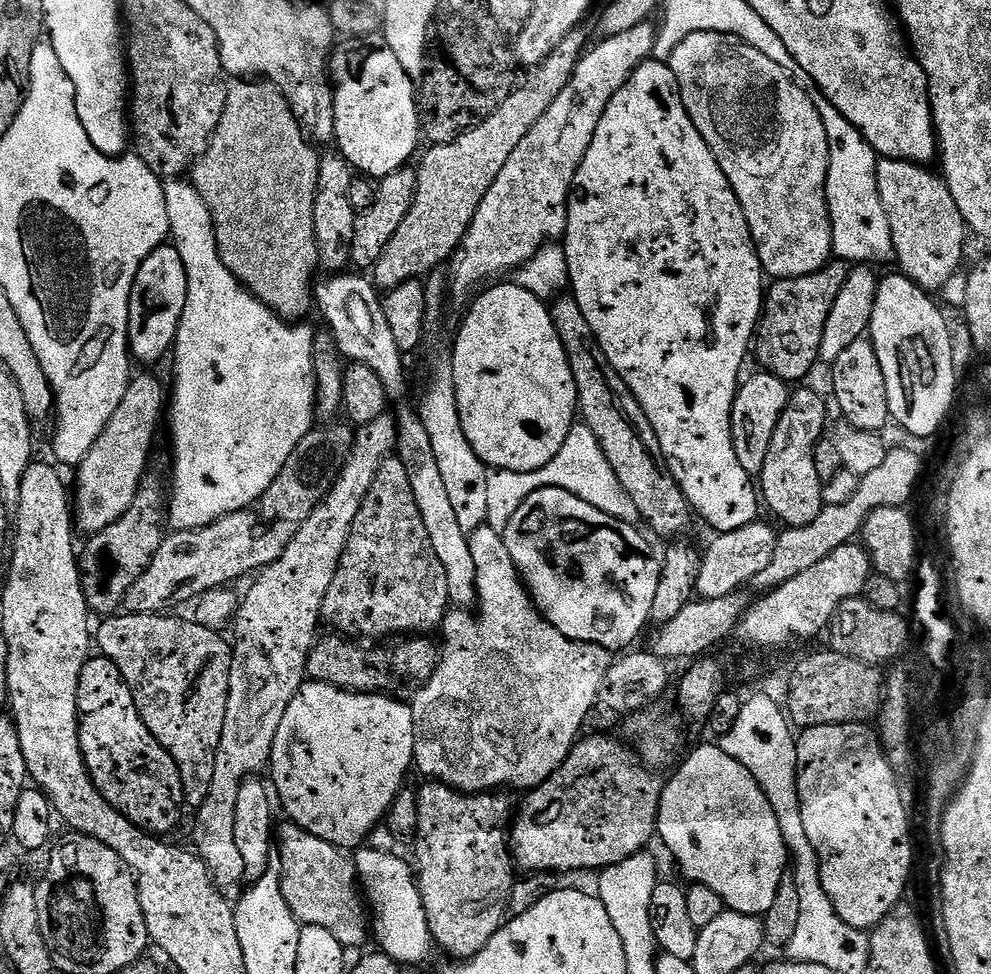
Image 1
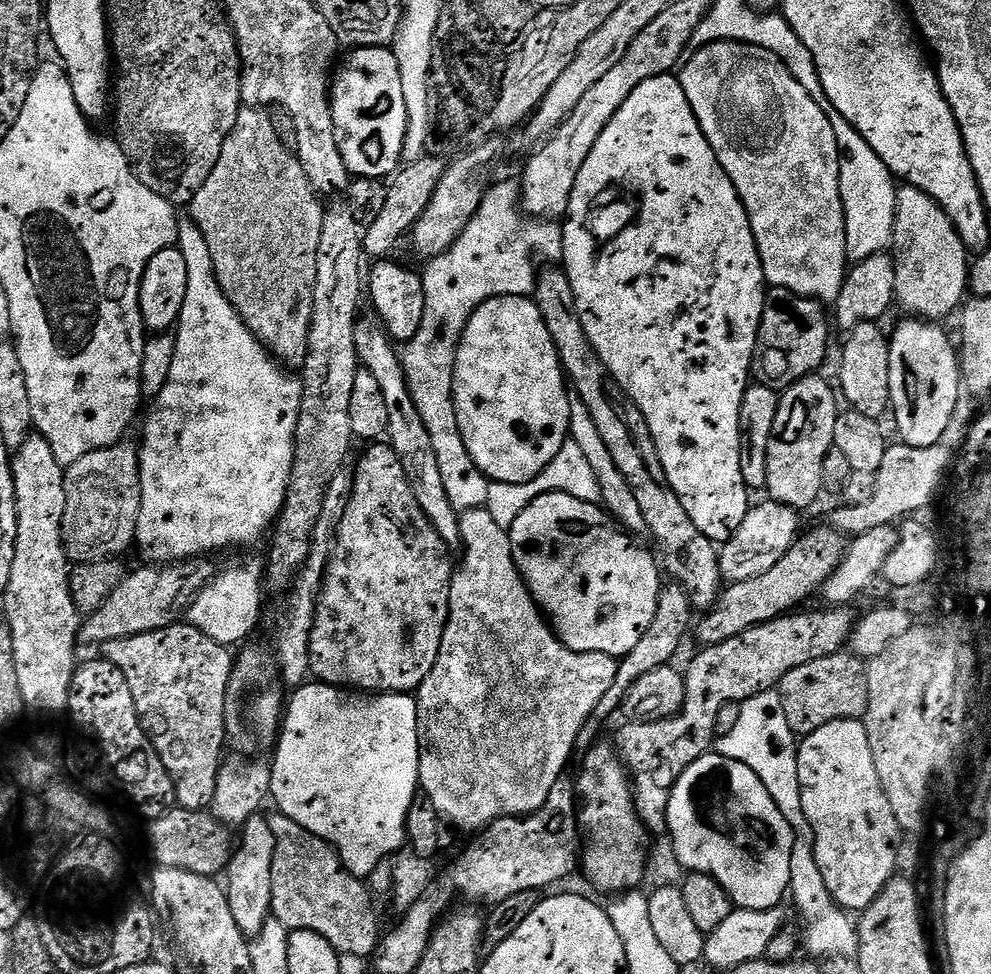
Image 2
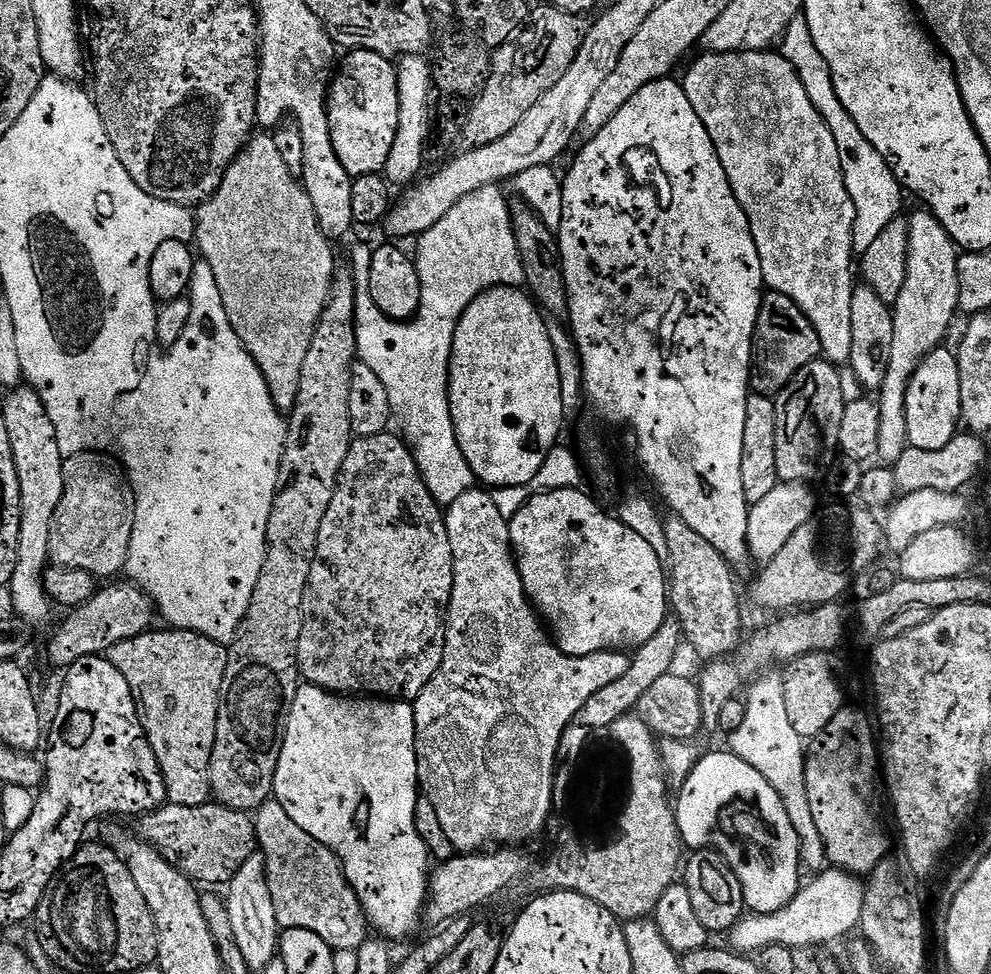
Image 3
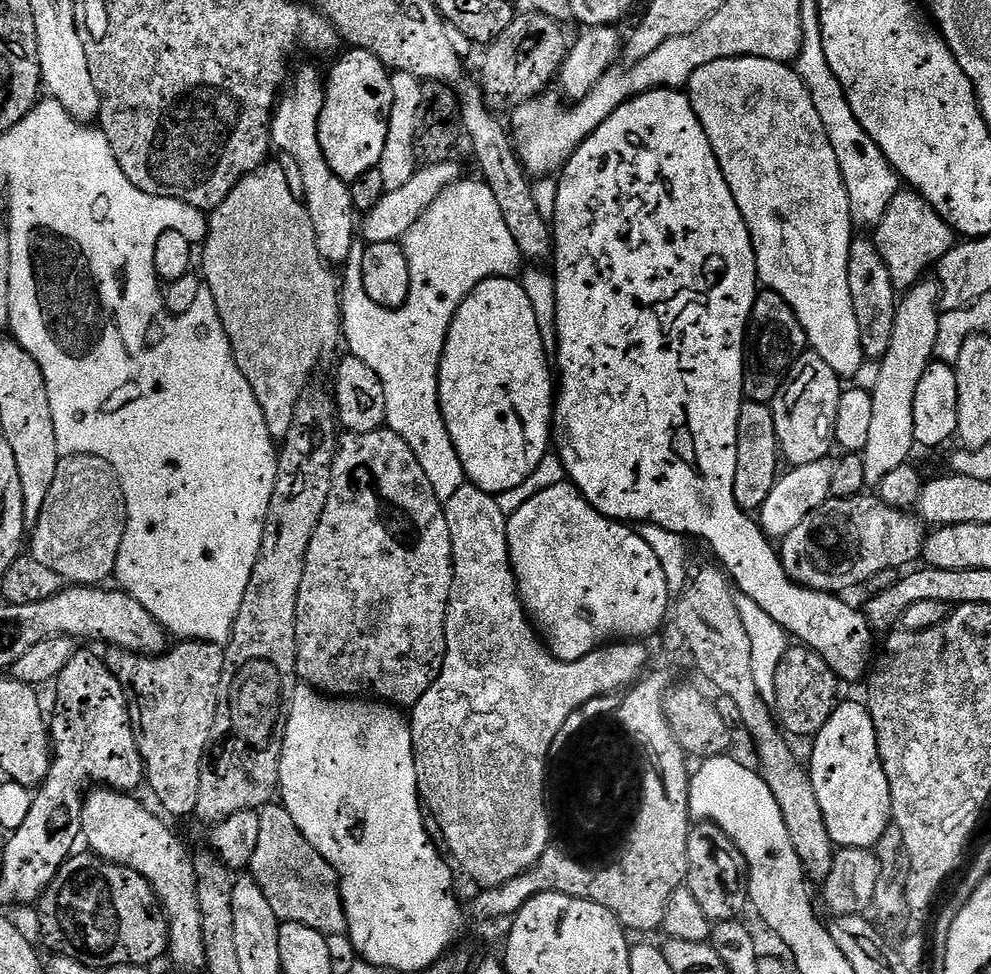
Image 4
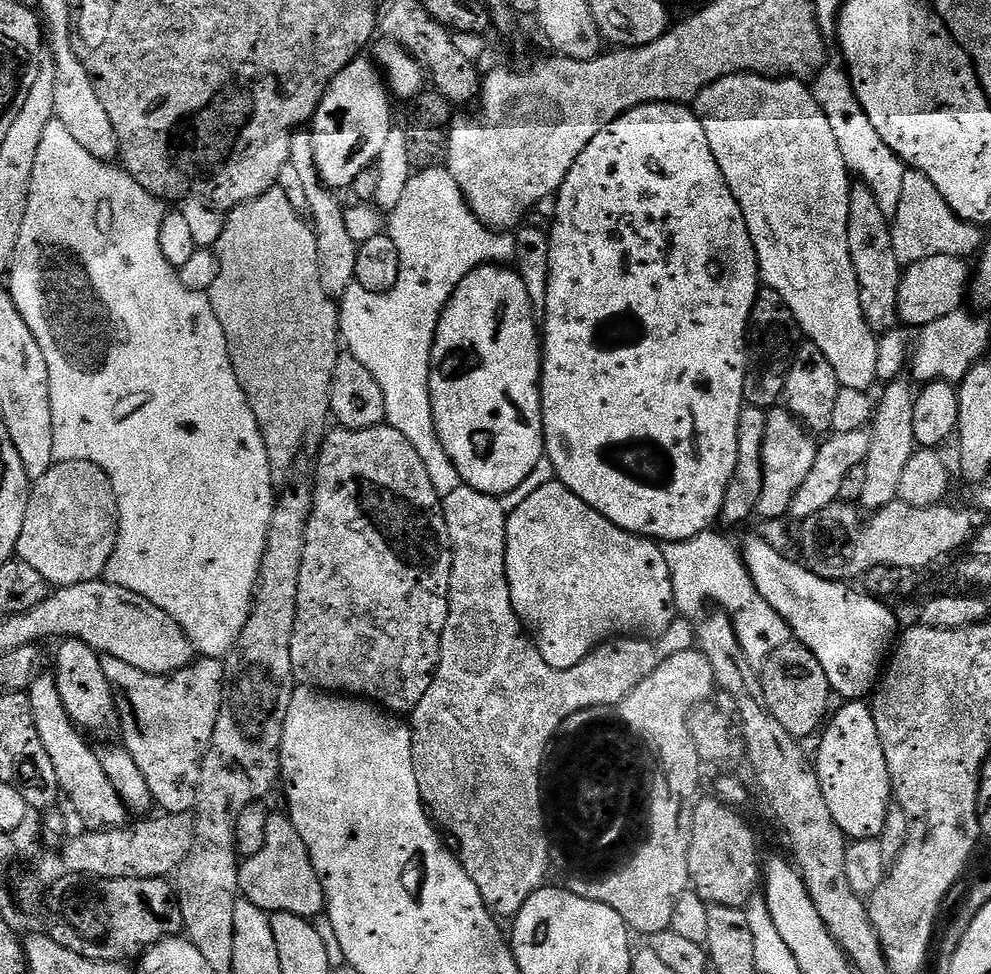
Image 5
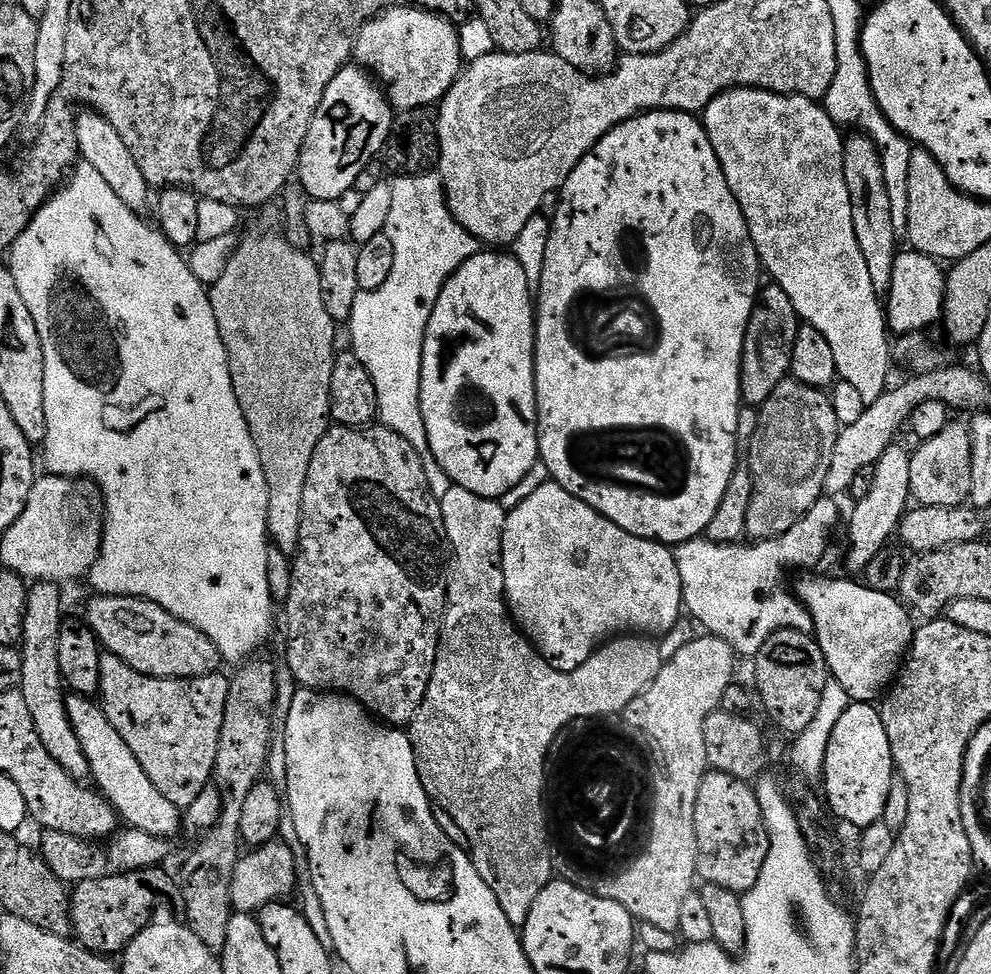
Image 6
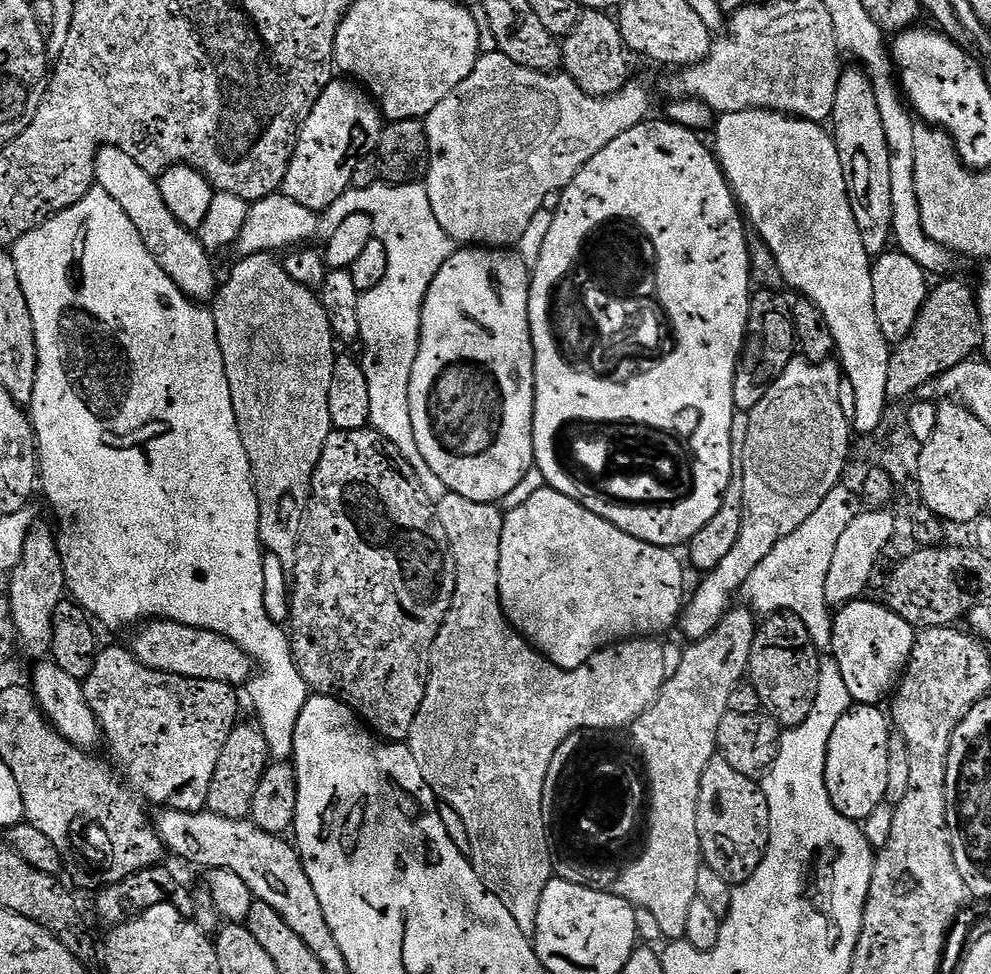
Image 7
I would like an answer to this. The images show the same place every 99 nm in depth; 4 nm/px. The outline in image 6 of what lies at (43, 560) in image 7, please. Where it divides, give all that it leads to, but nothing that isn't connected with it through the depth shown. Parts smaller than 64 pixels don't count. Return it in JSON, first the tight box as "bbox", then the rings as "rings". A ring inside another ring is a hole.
{"bbox":[19,582,89,782],"rings":[[[36,582],[27,589],[24,598],[24,621],[22,622],[22,638],[19,642],[20,657],[22,658],[22,678],[19,691],[22,698],[26,698],[26,706],[30,709],[30,718],[34,718],[34,730],[38,730],[38,738],[42,738],[42,746],[50,750],[50,758],[66,770],[74,779],[84,782],[89,779],[86,754],[82,754],[82,746],[78,743],[78,736],[74,734],[74,728],[70,726],[70,720],[66,714],[66,685],[62,678],[62,670],[58,666],[58,630],[66,618],[64,604],[60,601],[61,585],[47,582]]]}

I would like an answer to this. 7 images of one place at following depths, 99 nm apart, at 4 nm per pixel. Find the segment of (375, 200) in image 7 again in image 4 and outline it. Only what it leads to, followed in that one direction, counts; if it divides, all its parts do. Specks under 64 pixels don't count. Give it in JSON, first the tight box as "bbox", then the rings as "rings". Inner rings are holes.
{"bbox":[340,178,522,502],"rings":[[[461,178],[446,190],[442,190],[442,194],[438,194],[438,198],[434,198],[434,202],[422,214],[422,218],[418,218],[418,222],[414,222],[414,226],[410,226],[410,230],[405,234],[402,247],[410,262],[410,294],[405,304],[400,308],[383,308],[374,302],[370,302],[370,298],[359,291],[356,291],[356,293],[344,290],[340,293],[342,332],[345,337],[352,336],[351,355],[362,358],[366,362],[366,366],[370,366],[370,370],[374,370],[374,374],[378,374],[378,378],[382,378],[382,386],[386,390],[387,427],[399,434],[406,442],[406,446],[410,446],[410,450],[414,450],[414,458],[418,458],[418,463],[422,466],[422,470],[426,470],[426,478],[430,482],[430,487],[434,489],[434,494],[442,502],[447,502],[450,498],[454,498],[454,494],[458,494],[458,490],[466,482],[464,467],[458,458],[458,450],[450,438],[450,430],[446,430],[446,422],[442,418],[442,410],[440,409],[440,359],[444,353],[444,343],[448,337],[448,331],[454,322],[454,314],[458,310],[458,306],[462,306],[462,302],[470,294],[470,290],[474,290],[474,286],[486,282],[492,276],[511,277],[513,274],[519,273],[522,268],[520,251],[514,242],[513,235],[510,234],[509,227],[506,226],[506,218],[502,218],[502,209],[498,207],[498,201],[494,199],[490,186],[485,184],[483,179],[475,179],[467,180],[467,178]]]}

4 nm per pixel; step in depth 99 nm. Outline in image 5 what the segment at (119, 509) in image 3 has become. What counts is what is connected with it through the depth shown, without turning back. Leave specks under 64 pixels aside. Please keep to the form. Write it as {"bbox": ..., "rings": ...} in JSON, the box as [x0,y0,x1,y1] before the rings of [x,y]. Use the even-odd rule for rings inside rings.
{"bbox":[16,462,118,588],"rings":[[[66,462],[53,464],[42,478],[31,485],[26,506],[26,522],[22,522],[22,534],[18,534],[16,556],[26,562],[42,578],[46,578],[49,586],[65,588],[78,582],[90,582],[104,576],[106,566],[110,562],[110,554],[114,554],[114,546],[118,542],[118,498],[114,498],[114,486],[110,486],[110,478],[102,466],[94,466],[94,462]]]}

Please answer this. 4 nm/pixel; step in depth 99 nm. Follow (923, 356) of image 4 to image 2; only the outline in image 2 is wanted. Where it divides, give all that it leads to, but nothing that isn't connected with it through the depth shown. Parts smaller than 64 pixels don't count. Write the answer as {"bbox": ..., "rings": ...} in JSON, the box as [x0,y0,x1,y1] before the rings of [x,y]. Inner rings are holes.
{"bbox":[891,186,970,322],"rings":[[[911,186],[901,187],[897,191],[896,221],[892,231],[891,247],[894,249],[896,262],[894,300],[897,305],[901,304],[908,311],[905,313],[909,317],[936,322],[941,319],[939,316],[948,316],[952,311],[955,313],[965,303],[966,293],[970,288],[970,253],[964,247],[954,222],[950,222],[946,210],[942,210],[942,206],[934,198],[930,198],[930,194]]]}

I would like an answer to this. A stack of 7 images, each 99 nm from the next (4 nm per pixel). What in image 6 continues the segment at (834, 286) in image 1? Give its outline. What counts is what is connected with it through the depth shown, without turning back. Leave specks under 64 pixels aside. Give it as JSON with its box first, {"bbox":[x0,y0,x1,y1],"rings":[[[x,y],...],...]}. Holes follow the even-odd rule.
{"bbox":[740,282,801,406],"rings":[[[771,282],[765,283],[756,294],[748,329],[744,335],[744,353],[740,359],[740,398],[745,405],[759,406],[778,390],[783,380],[789,379],[792,371],[794,342],[801,326],[800,315],[794,310],[786,290]]]}

